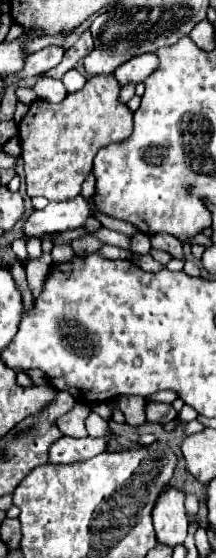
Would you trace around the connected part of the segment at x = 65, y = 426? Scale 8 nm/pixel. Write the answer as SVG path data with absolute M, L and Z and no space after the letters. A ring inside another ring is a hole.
M77 404L71 412L63 414L61 418L57 418L57 428L65 434L65 436L73 436L73 438L85 438L87 430L85 430L85 418L91 410L85 404Z

